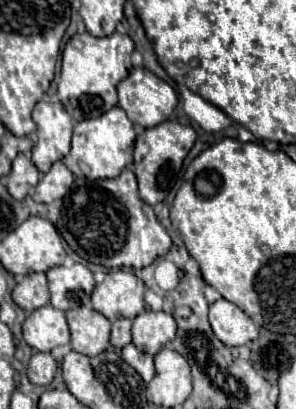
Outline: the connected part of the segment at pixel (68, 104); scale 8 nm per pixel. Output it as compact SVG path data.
M83 32L75 34L67 42L61 58L61 80L57 96L75 122L87 120L91 116L101 116L103 112L107 112L107 108L117 106L117 84L133 68L131 66L133 50L135 50L133 40L119 32L98 38L91 36L89 32Z

